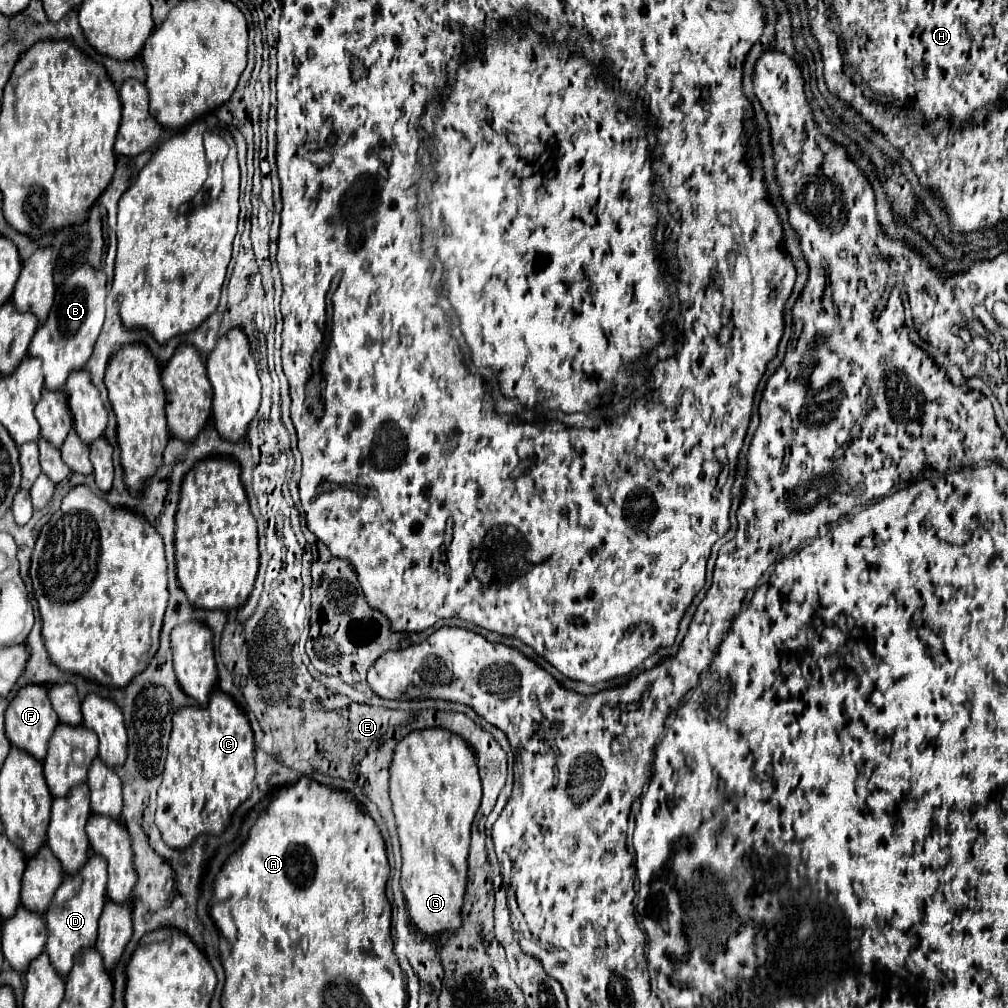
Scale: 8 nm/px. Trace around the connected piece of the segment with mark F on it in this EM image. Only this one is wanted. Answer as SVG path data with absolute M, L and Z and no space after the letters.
M25 685L21 691L15 695L15 699L9 703L5 711L5 731L11 741L11 745L25 749L29 755L37 757L39 761L45 759L47 753L47 741L53 733L53 725L57 725L57 713L47 697L47 689L43 685Z

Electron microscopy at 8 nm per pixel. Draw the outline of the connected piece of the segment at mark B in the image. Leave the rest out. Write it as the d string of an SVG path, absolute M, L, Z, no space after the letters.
M89 263L79 265L71 275L65 277L55 293L55 301L47 321L37 329L29 355L43 361L45 387L49 391L63 389L65 379L71 371L83 369L93 353L93 345L101 333L105 319L105 297L107 297L107 277L103 269L95 269Z

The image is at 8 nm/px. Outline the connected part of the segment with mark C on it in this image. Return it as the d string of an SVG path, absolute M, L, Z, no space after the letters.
M221 689L211 693L207 707L185 707L173 715L173 731L169 739L169 753L163 769L163 781L157 797L155 825L163 841L171 849L189 847L203 833L221 833L229 825L231 813L251 795L255 763L253 729L241 707Z

